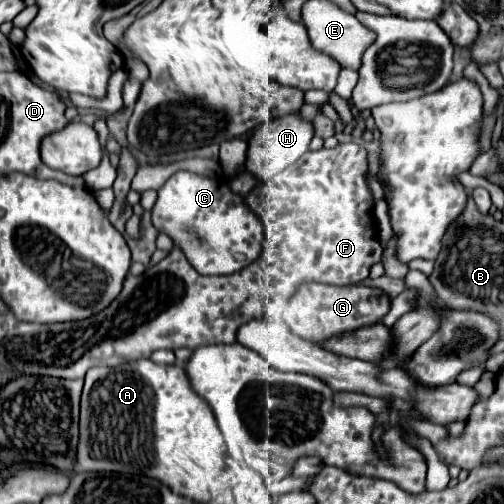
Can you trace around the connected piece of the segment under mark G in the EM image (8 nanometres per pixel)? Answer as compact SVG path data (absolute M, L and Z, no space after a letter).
M302 284L298 292L288 300L282 314L290 330L310 342L322 344L336 334L346 334L364 326L380 322L390 312L390 300L386 294L380 294L378 288L368 286L330 286L330 284Z

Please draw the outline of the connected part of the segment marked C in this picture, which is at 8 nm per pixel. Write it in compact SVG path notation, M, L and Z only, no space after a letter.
M178 170L172 174L162 188L158 188L158 198L152 208L152 224L158 232L168 234L176 246L180 246L188 258L188 262L194 266L196 272L208 274L208 276L224 276L232 274L236 270L242 270L244 266L252 264L260 256L262 242L264 242L264 226L248 206L244 206L244 198L234 194L224 180L194 174L188 170Z

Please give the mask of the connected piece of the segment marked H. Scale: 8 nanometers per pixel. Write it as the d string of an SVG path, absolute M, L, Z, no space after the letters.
M290 112L290 114L282 116L282 118L274 118L274 120L262 124L254 132L254 136L250 138L246 168L252 174L256 174L260 180L270 180L280 170L284 170L292 162L296 162L308 150L308 144L312 140L312 136L314 136L314 124L304 120L300 112Z

